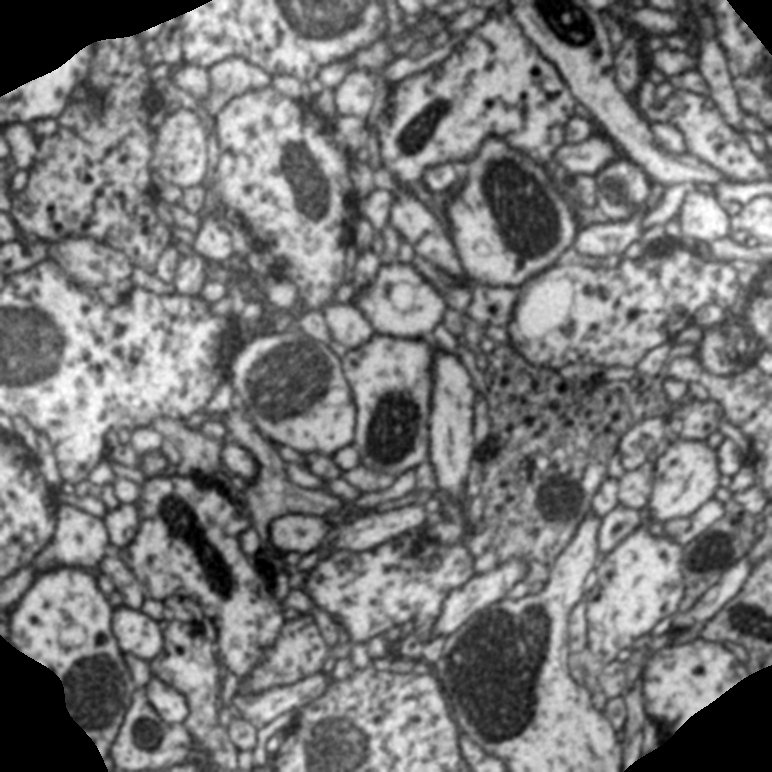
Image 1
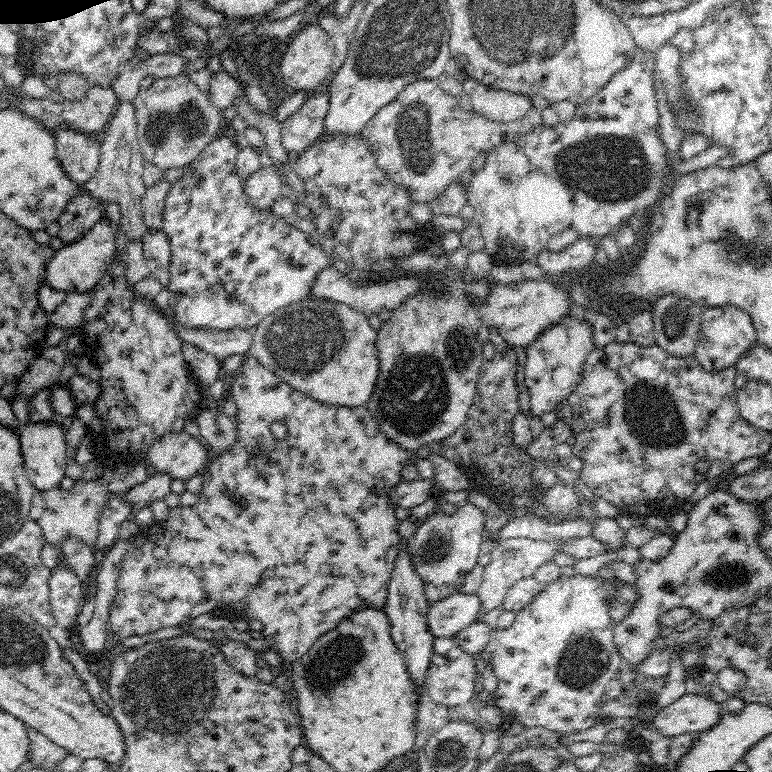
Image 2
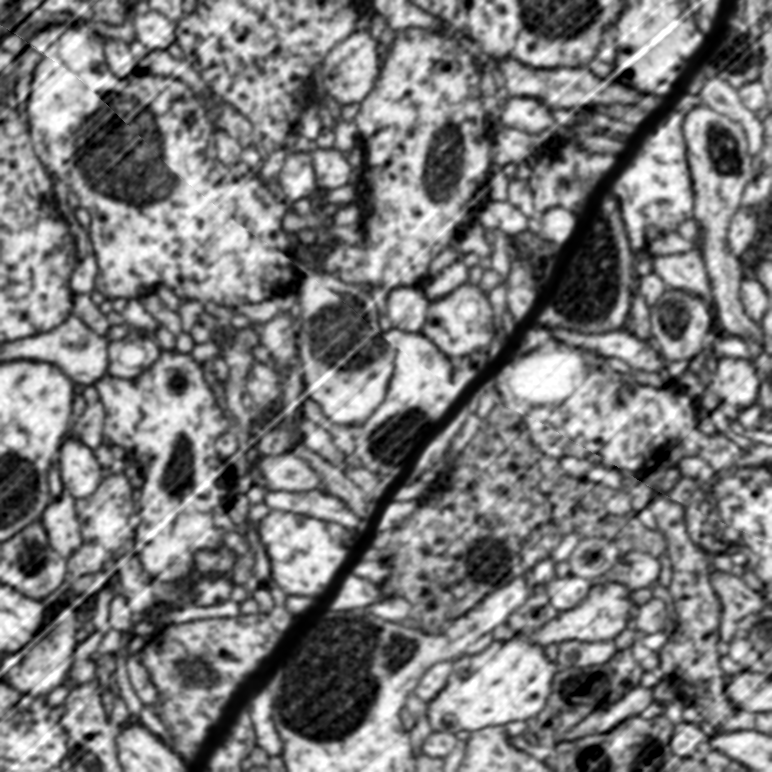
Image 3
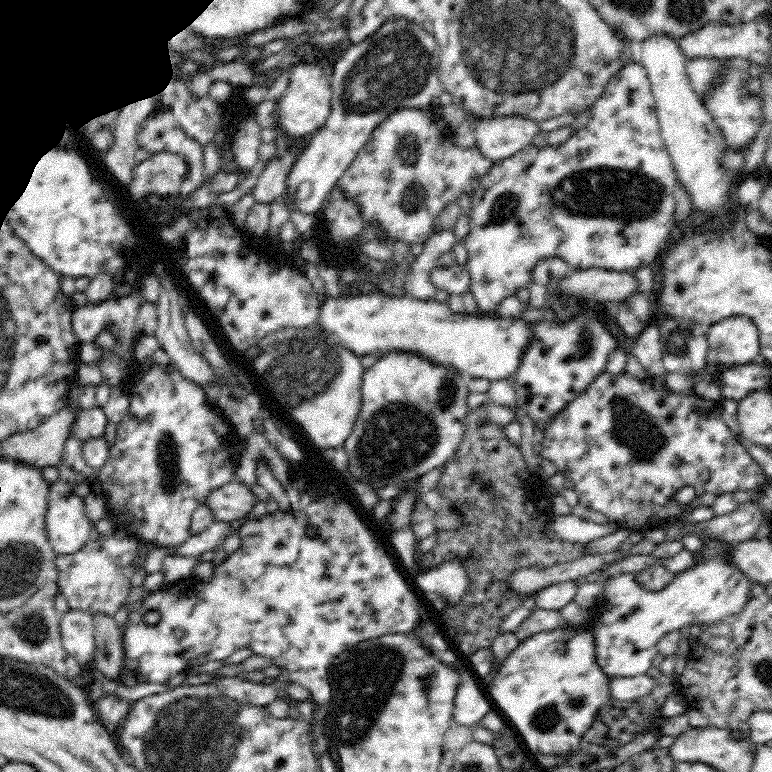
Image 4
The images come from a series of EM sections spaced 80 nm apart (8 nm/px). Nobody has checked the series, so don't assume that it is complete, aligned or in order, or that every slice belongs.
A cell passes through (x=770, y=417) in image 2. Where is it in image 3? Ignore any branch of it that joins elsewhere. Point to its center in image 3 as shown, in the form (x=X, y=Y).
(x=737, y=382)

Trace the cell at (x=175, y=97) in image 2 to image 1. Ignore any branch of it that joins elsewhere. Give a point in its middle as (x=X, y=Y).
(x=90, y=262)

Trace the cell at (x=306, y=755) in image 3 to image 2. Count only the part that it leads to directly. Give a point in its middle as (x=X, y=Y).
(x=358, y=706)

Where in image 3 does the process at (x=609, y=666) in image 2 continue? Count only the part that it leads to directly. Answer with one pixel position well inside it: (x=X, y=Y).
(x=511, y=682)

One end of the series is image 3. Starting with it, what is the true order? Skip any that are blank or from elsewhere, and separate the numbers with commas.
3, 1, 4, 2

